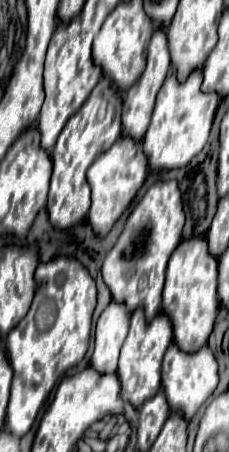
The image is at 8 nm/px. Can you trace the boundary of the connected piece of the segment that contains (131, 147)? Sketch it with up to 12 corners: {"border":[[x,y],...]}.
{"border":[[122,135],[88,169],[88,223],[106,237],[146,179],[142,145]]}

